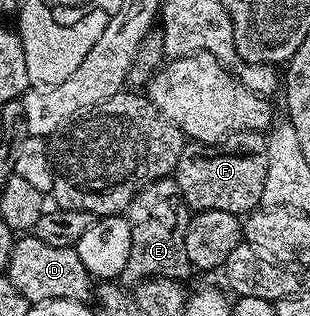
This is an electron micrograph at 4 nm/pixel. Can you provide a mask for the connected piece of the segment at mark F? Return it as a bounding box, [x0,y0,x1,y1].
[175,132,269,216]

